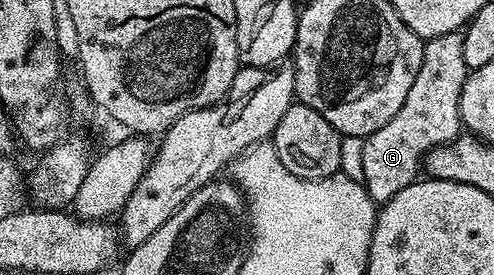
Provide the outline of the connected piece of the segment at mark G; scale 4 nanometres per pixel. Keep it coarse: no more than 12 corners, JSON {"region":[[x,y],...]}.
{"region":[[460,32],[424,41],[402,110],[363,137],[377,206],[461,135]]}

